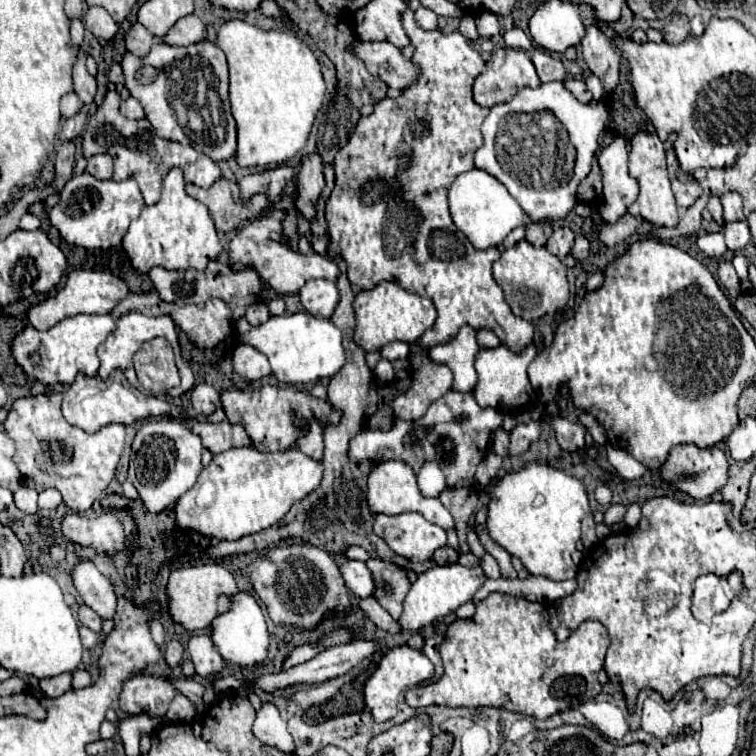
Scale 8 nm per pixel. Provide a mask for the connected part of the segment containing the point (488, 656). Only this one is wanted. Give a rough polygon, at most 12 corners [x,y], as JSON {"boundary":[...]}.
{"boundary":[[492,592],[406,704],[534,718],[600,694],[608,630],[558,642],[540,602]]}

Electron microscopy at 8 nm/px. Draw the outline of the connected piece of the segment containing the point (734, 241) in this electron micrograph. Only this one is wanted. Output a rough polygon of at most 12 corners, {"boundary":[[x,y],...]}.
{"boundary":[[726,222],[726,246],[740,252],[750,242],[748,222]]}

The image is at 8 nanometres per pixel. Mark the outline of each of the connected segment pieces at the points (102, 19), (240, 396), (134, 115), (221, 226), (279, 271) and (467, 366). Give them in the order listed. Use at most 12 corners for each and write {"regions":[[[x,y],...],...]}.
{"regions":[[[88,8],[84,26],[96,38],[112,38],[118,24],[104,8]],[[296,386],[224,390],[224,412],[252,446],[294,446],[292,416],[336,420],[326,400]],[[126,98],[120,112],[126,118],[142,120],[144,110],[136,98]],[[226,178],[210,188],[188,184],[192,198],[208,204],[222,234],[268,208],[266,194],[242,200]],[[284,212],[246,224],[230,242],[232,268],[254,266],[280,294],[340,268],[282,240]],[[462,326],[446,344],[436,344],[432,360],[446,364],[458,392],[476,386],[476,330]]]}

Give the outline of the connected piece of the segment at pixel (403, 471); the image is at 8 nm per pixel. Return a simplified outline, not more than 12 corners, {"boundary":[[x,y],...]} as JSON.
{"boundary":[[376,464],[368,478],[374,514],[420,512],[444,530],[454,526],[438,498],[418,488],[412,466]]}

